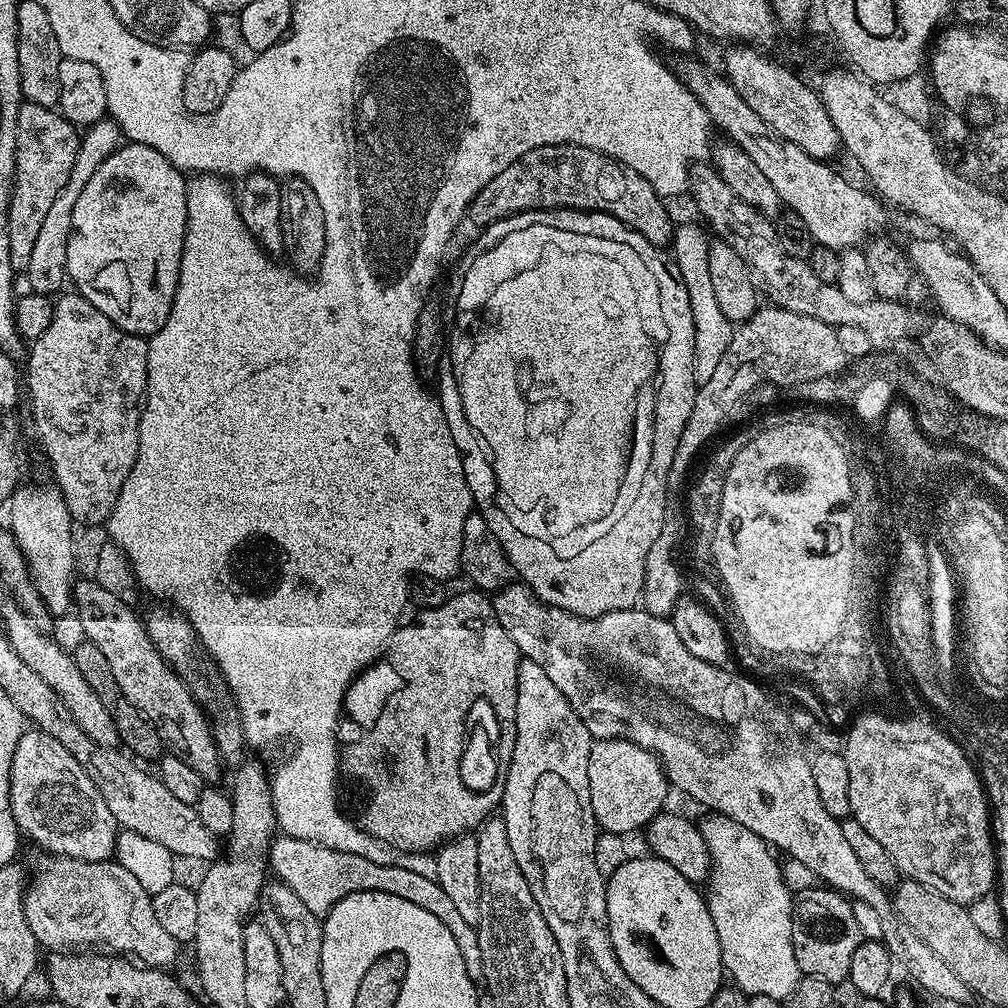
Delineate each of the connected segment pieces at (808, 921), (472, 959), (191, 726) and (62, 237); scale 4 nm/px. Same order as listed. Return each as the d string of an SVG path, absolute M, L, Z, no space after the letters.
M827 886L811 888L795 897L792 905L792 941L794 958L798 958L798 966L803 975L822 978L833 986L845 983L850 974L850 958L854 958L854 950L858 950L861 939L849 897Z
M283 834L277 835L268 845L266 864L279 883L290 886L290 890L294 890L294 894L302 898L306 910L321 918L327 916L338 901L355 892L394 894L394 898L403 898L406 902L414 902L414 906L422 906L422 910L434 914L434 918L438 918L438 922L442 922L442 926L446 926L446 930L454 934L454 942L458 942L458 950L462 950L470 978L477 982L483 981L482 950L478 946L476 929L459 916L458 909L442 891L438 881L425 878L423 874L414 874L414 870L402 870L402 866L378 866L378 862L370 862L367 858L362 858L362 854L330 850L321 844Z
M91 578L77 579L72 586L74 613L80 619L83 639L94 642L102 650L110 671L118 681L118 690L148 719L169 745L183 756L186 763L194 766L206 782L216 782L222 769L222 761L212 737L212 725L198 706L190 690L180 680L180 675L158 654L154 642L148 636L145 621L136 617L136 608L122 602L118 594L110 594Z
M111 118L98 121L83 133L78 146L78 158L74 158L74 170L70 170L70 178L66 178L66 186L62 186L58 198L54 198L50 211L46 213L38 238L34 242L34 250L30 253L30 266L26 270L26 276L28 276L27 287L31 291L52 296L65 287L63 284L66 284L66 242L70 242L74 202L78 202L78 194L82 194L86 182L90 182L94 170L98 170L98 166L102 166L102 162L106 162L106 158L110 158L110 154L121 147L121 144L122 133L115 120Z

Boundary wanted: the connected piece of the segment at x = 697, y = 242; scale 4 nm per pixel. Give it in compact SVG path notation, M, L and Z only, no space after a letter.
M699 223L696 224L675 225L670 241L670 255L676 261L678 274L682 274L682 282L686 282L686 294L690 294L690 314L694 314L694 378L697 385L702 385L713 377L722 354L730 345L734 326L726 314L722 314L717 296L714 295L710 279L709 233Z

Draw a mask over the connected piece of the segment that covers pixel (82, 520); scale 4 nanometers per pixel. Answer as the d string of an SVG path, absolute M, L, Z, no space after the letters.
M75 290L65 291L59 299L52 305L50 326L46 326L46 331L39 338L31 341L30 347L27 349L26 396L27 399L28 396L32 399L32 420L36 423L36 436L40 439L45 454L48 455L49 466L52 467L53 478L51 477L51 479L54 481L55 487L60 489L73 521L77 525L100 524L100 526L104 526L107 525L108 515L114 510L114 502L118 502L122 482L126 482L126 478L138 458L140 419L144 413L144 398L148 394L148 340L142 336L135 336L133 332L122 330L114 321L106 318L106 314L102 314L102 310L98 310L85 296Z

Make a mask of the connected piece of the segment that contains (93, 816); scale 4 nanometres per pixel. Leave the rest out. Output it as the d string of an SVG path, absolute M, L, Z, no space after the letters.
M25 730L10 762L10 810L14 814L16 827L28 836L45 853L54 856L69 856L75 860L111 860L116 850L118 825L114 814L110 814L102 794L90 782L86 770L74 762L74 757L62 742L50 738L50 734L39 730Z

